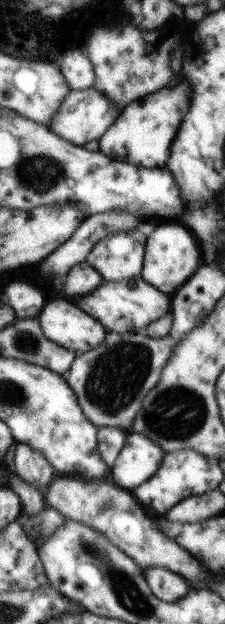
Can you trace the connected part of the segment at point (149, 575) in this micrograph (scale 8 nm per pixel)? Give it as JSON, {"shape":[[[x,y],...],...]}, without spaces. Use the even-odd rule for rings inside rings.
{"shape":[[[148,569],[144,571],[144,575],[152,594],[162,601],[176,601],[188,593],[186,581],[182,577],[176,577],[176,573],[170,573],[168,569]]]}

